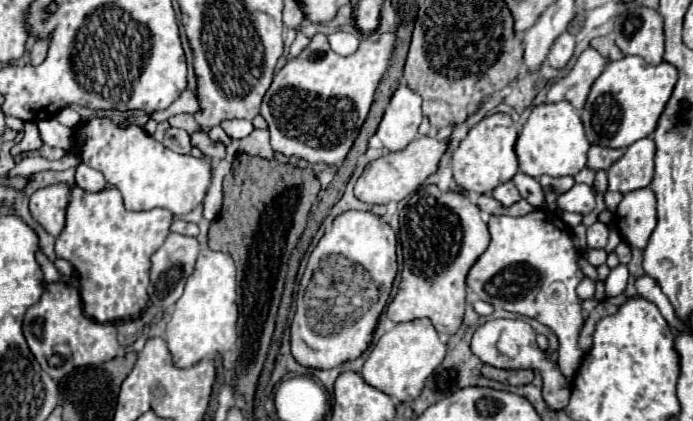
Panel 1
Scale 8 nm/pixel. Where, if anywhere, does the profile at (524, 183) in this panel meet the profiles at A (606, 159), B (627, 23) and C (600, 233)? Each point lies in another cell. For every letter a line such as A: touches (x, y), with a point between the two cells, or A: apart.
A: apart
B: apart
C: apart

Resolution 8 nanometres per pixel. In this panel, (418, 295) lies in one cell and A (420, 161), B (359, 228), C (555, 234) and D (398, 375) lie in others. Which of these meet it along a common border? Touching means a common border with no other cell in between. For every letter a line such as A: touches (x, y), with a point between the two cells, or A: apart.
A: touches (414, 191)
B: touches (385, 306)
C: touches (480, 255)
D: touches (420, 317)

